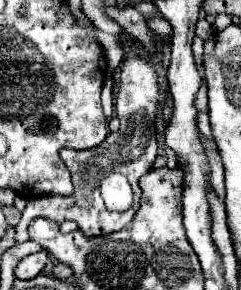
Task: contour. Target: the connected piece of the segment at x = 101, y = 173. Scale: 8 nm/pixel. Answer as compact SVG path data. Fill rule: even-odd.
M124 35L122 47L124 47L124 63L120 65L120 91L116 97L116 117L120 119L120 131L110 133L106 141L94 149L86 151L62 149L60 157L72 173L74 193L70 197L58 197L52 193L42 197L30 197L26 209L22 211L22 219L16 225L16 243L28 241L28 225L36 217L46 217L56 223L64 223L66 219L76 221L82 235L92 239L124 229L136 215L140 207L138 179L152 169L152 163L158 155L154 119L158 109L160 87L158 87L156 69L148 61L140 59L138 47L130 35ZM112 175L124 177L126 185L100 183Z

